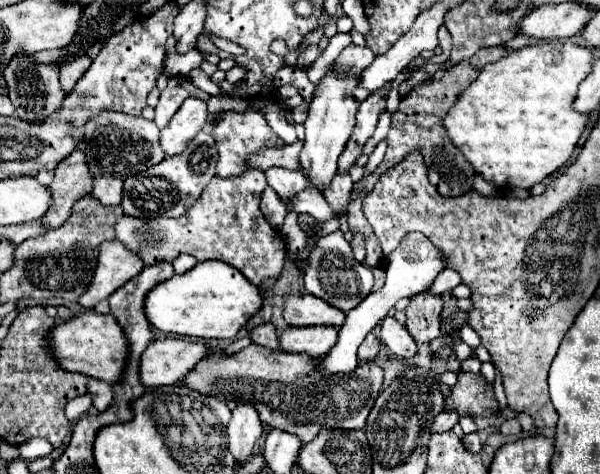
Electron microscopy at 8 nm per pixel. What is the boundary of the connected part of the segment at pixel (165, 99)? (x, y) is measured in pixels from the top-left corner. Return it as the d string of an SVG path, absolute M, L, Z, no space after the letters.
M170 77L168 87L160 93L160 101L156 105L154 123L160 129L164 129L168 125L168 121L172 119L172 115L180 109L180 105L188 97L198 97L202 101L208 101L210 99L210 95L204 93L204 91L200 91L198 87L194 87L188 77Z

